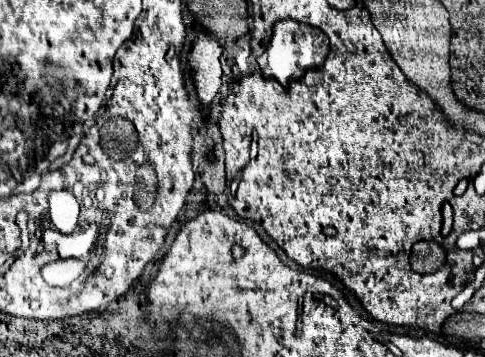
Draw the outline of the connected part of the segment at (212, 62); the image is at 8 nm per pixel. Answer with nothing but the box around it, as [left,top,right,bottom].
[187,32,223,106]

